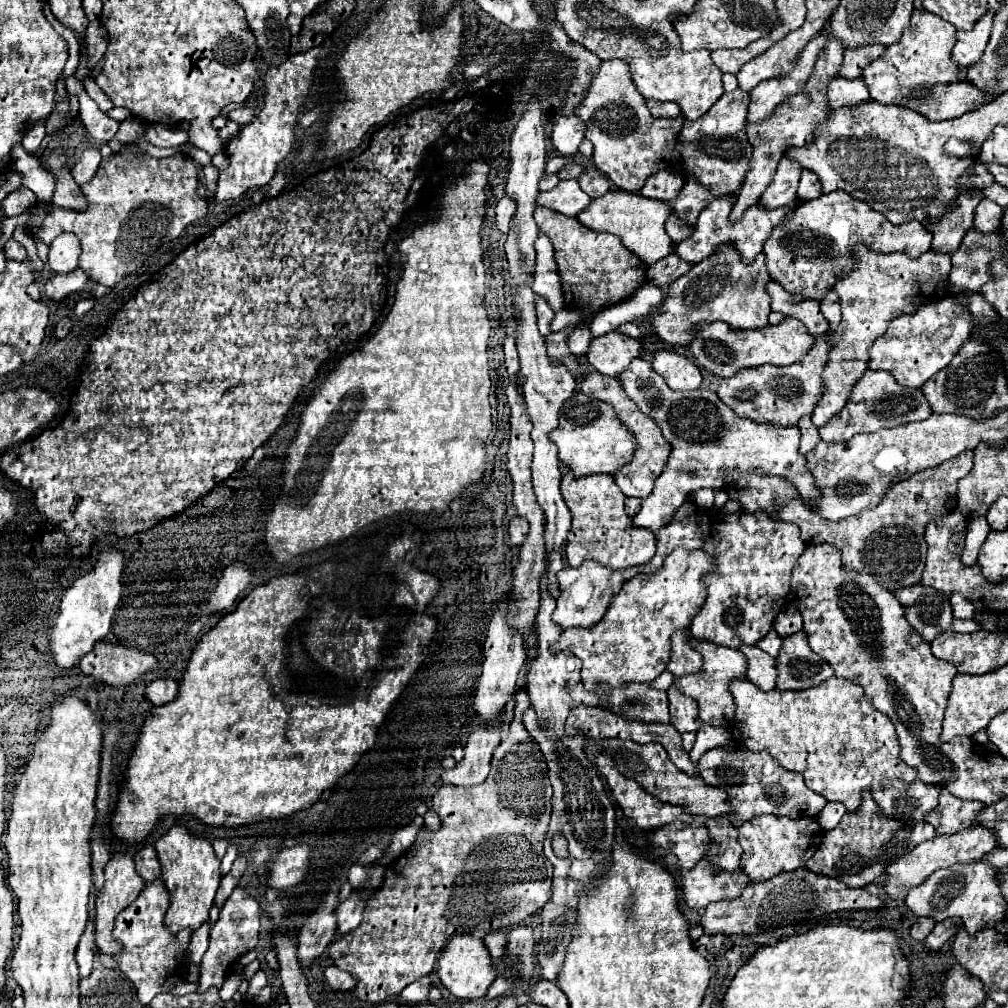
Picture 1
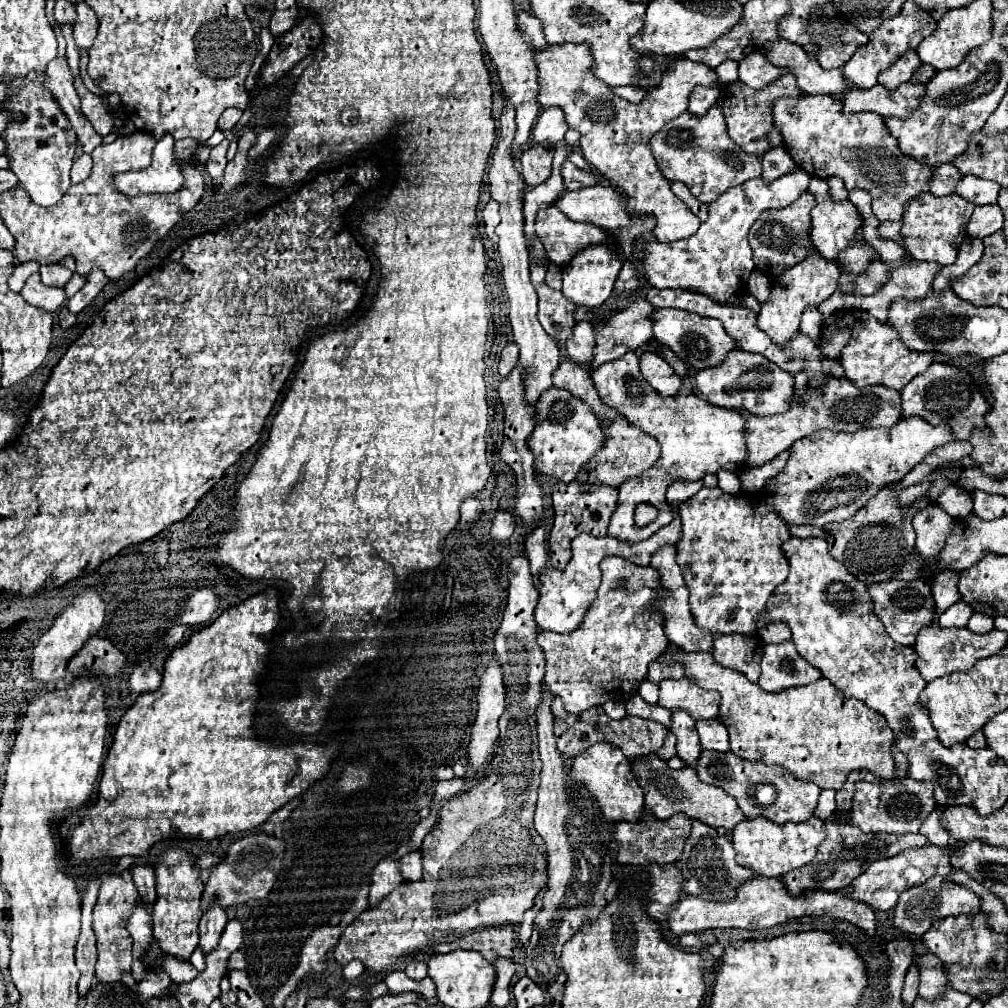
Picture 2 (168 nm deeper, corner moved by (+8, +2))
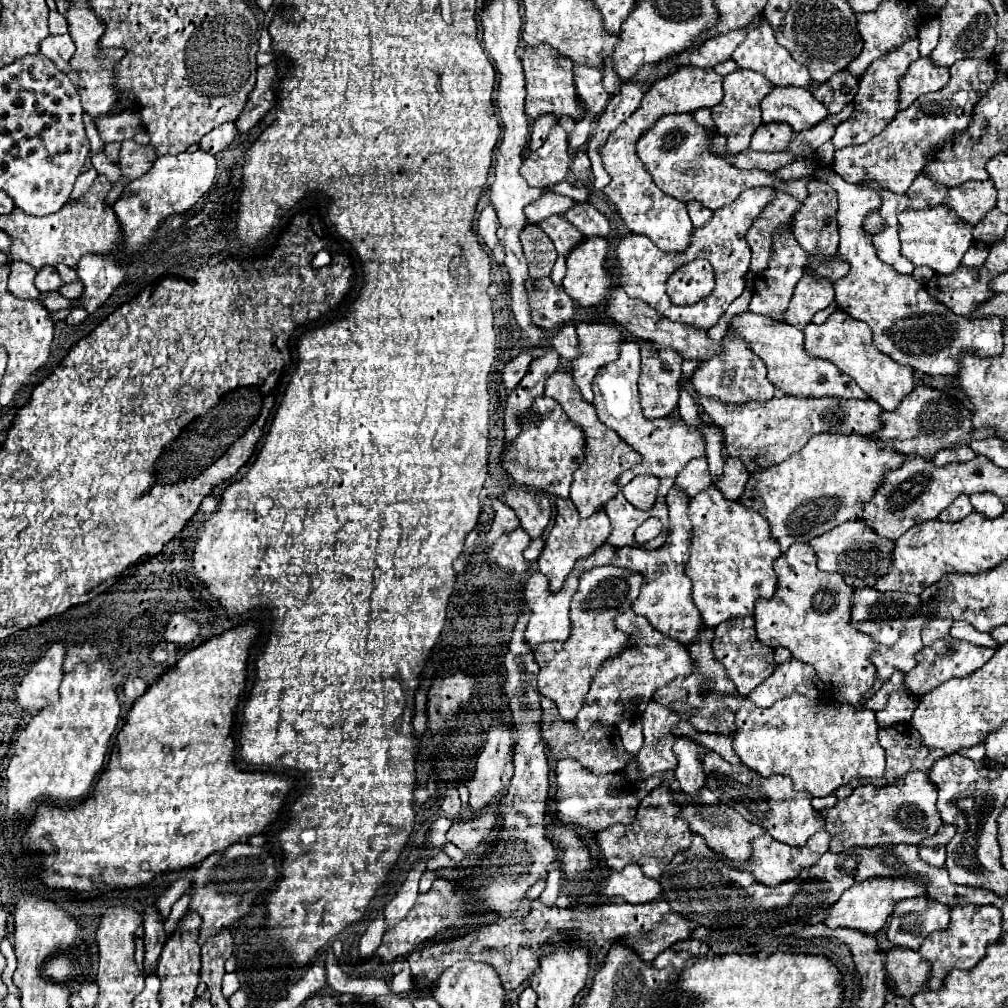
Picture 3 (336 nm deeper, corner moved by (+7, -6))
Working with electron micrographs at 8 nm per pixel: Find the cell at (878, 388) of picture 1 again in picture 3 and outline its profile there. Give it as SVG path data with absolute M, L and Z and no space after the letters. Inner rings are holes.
M781 396L771 398L765 404L743 404L743 406L725 406L721 402L699 398L703 410L711 418L713 424L723 426L725 442L729 456L739 458L745 468L753 474L755 468L777 466L805 442L821 432L829 434L861 434L875 436L881 432L881 414L883 408L873 400L853 400L853 398L797 398L797 396Z

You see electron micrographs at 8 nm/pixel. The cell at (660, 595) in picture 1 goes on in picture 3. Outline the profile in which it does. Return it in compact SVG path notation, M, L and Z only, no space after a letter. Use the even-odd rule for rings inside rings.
M599 566L581 574L579 590L571 602L571 636L559 644L541 644L535 648L539 664L539 692L551 698L563 720L575 720L585 704L585 694L601 664L627 648L629 636L615 626L615 616L629 610L637 600L645 578L633 570L617 566Z

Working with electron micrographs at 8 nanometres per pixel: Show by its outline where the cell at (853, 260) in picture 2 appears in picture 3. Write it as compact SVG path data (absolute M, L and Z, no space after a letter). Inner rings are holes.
M819 166L813 176L829 184L839 196L837 222L841 242L837 258L849 264L849 272L835 280L835 302L847 314L857 320L865 320L871 326L877 350L891 356L895 362L925 374L957 374L963 354L993 358L1003 352L1003 318L989 316L979 320L957 316L937 302L925 286L879 260L871 234L863 228L865 218L881 208L881 198L873 192L873 188L847 184L843 178L833 174L829 166Z

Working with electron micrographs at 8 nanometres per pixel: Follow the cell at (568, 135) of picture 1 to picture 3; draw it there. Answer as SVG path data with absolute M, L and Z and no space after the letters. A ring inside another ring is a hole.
M545 114L541 118L537 118L533 122L533 130L531 130L531 142L529 142L529 148L531 150L537 150L543 146L547 134L553 130L553 126L557 126L557 116L555 114Z

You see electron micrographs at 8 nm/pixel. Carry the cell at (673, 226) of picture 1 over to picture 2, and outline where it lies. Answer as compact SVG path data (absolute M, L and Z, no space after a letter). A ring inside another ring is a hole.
M564 44L564 46L548 46L546 50L536 52L534 56L538 68L538 104L542 108L560 106L564 110L566 122L572 130L582 134L580 148L588 164L592 164L602 176L620 186L628 198L634 200L636 216L654 216L654 236L658 242L676 242L696 234L700 220L690 212L690 208L672 194L670 182L660 174L648 140L656 134L668 120L680 116L688 108L688 96L696 86L716 88L720 86L718 74L714 68L692 62L688 58L672 60L664 74L662 82L648 90L644 102L632 104L628 100L618 98L602 80L592 74L592 56L590 46L584 44Z

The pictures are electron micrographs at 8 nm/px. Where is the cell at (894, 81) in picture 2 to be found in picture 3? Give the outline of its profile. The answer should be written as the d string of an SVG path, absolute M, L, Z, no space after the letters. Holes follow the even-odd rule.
M909 40L903 46L899 46L899 50L895 50L893 54L889 54L885 58L879 58L877 62L873 62L873 66L869 66L869 70L865 70L865 76L861 76L861 80L859 80L859 92L855 96L857 114L853 114L853 118L847 118L845 122L841 122L837 126L835 136L833 136L835 150L853 146L853 144L865 144L893 120L893 116L899 112L899 106L897 106L899 86L897 84L899 84L901 76L907 72L907 68L911 66L911 62L915 62L919 58L917 48L919 48L919 40Z

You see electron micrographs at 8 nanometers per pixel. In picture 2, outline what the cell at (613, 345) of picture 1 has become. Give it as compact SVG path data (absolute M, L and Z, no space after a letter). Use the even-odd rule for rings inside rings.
M576 322L572 336L566 340L566 352L572 360L588 364L594 350L594 328L590 322Z

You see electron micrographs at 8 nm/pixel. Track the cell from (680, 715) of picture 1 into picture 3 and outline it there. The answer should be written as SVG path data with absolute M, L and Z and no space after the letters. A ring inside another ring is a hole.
M679 736L675 740L673 752L677 756L675 778L679 782L679 788L687 794L695 794L705 784L705 774L699 760L699 746L691 738Z

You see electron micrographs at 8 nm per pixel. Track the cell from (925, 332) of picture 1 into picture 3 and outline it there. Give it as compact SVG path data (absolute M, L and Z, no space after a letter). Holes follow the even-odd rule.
M839 310L837 314L831 314L827 318L827 322L823 322L821 326L807 324L803 334L805 334L805 348L809 350L811 356L833 362L841 372L849 374L859 384L859 388L871 400L875 400L883 410L897 408L901 404L901 400L911 394L911 390L915 386L913 370L909 366L893 362L889 356L881 354L875 348L875 344L871 340L869 324L855 320L849 314Z

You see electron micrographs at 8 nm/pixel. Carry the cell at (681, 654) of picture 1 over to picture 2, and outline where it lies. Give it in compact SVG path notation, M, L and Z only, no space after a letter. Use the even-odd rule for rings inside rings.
M662 656L660 660L654 660L650 666L648 666L648 680L650 682L660 682L660 680L666 680L666 678L672 678L672 680L678 680L678 678L684 678L684 668L674 662L674 658L670 656Z

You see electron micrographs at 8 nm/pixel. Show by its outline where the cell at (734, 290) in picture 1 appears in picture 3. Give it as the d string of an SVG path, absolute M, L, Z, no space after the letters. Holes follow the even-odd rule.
M579 324L577 336L581 344L581 358L573 360L571 374L581 388L581 394L587 402L593 402L593 390L591 382L599 368L603 368L609 362L615 362L619 358L621 344L625 340L625 334L617 324Z

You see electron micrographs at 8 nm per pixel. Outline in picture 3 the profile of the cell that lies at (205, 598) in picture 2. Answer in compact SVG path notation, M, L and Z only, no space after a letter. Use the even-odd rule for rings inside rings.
M177 612L171 616L163 638L177 646L185 646L185 644L191 644L199 636L199 630L201 630L199 622L189 618L185 612Z

